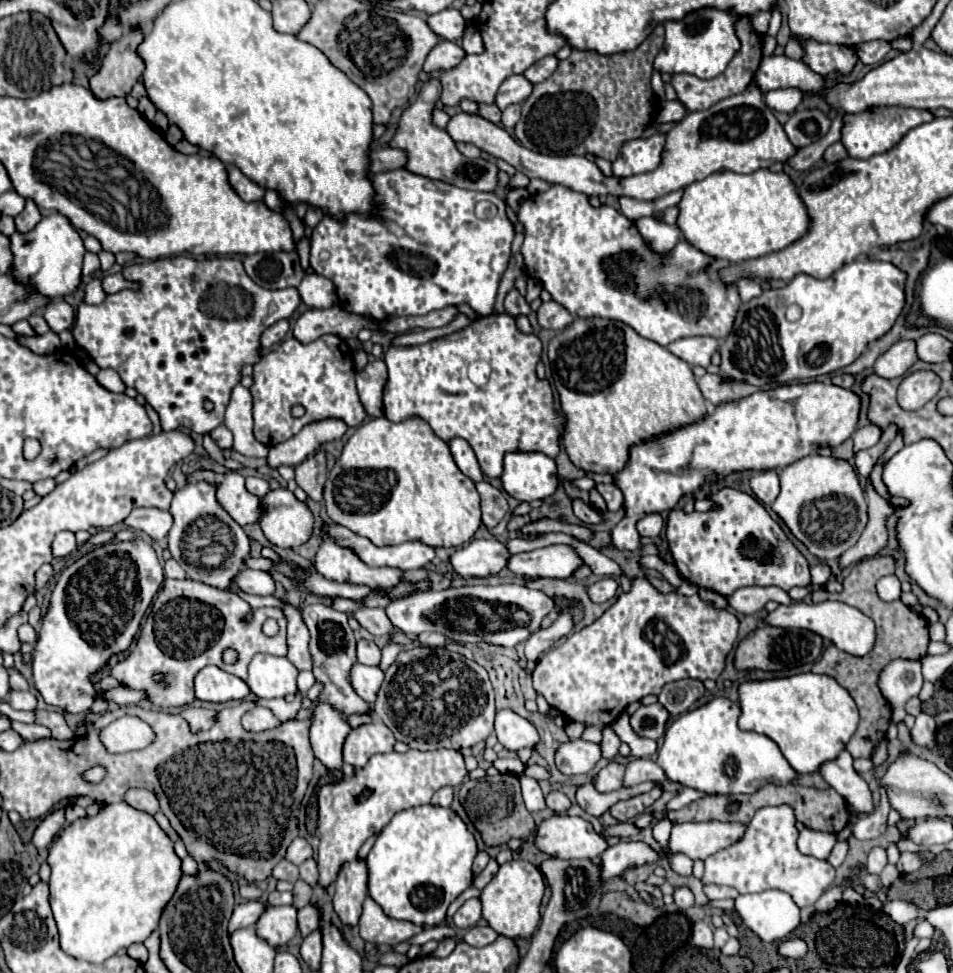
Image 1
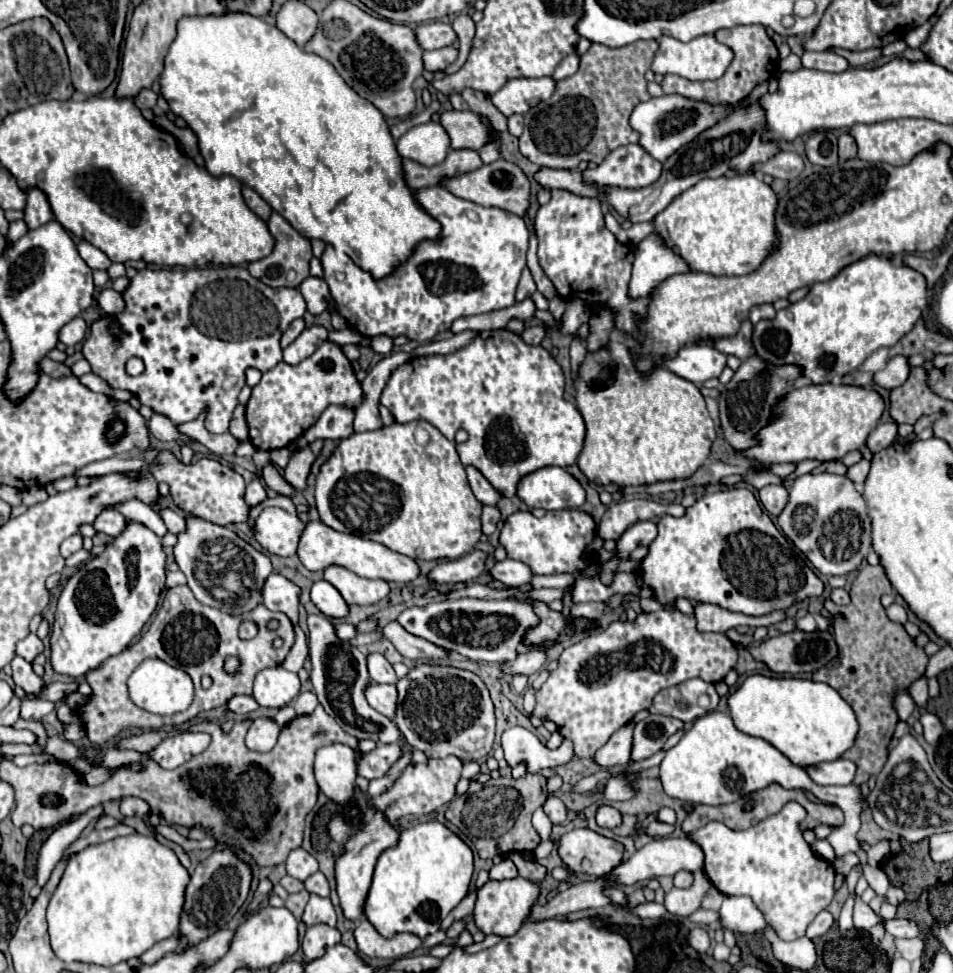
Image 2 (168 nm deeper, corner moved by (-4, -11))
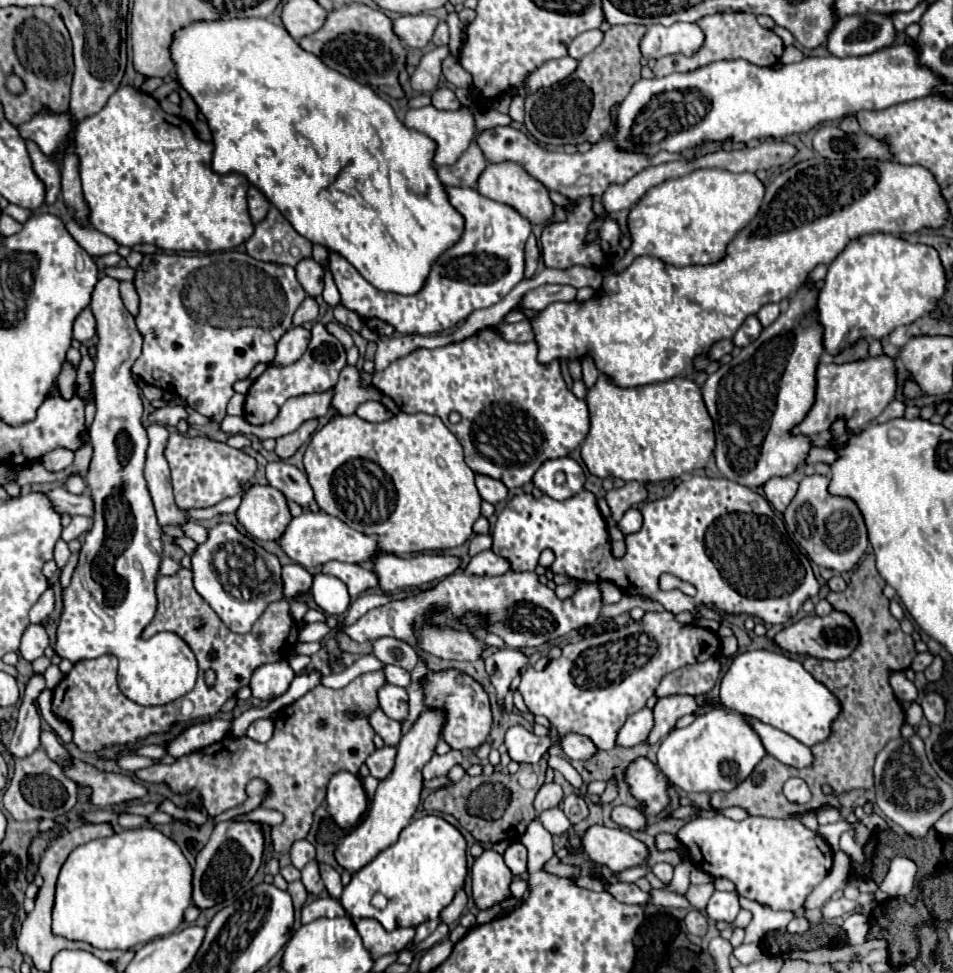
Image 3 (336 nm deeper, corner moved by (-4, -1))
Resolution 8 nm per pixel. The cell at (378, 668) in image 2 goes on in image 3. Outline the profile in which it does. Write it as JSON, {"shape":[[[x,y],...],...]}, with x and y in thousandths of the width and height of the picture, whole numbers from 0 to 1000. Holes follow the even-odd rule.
{"shape":[[[403,683],[403,694],[405,694],[405,700],[407,700],[407,702],[420,704],[420,706],[428,706],[428,704],[430,704],[430,692],[424,690],[422,686]]]}

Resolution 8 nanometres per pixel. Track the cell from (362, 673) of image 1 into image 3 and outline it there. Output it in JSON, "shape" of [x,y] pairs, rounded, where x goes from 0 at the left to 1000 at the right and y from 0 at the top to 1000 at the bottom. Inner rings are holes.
{"shape":[[[411,702],[401,704],[397,708],[397,720],[401,731],[416,741],[422,741],[428,733],[428,712],[424,706],[416,706]]]}

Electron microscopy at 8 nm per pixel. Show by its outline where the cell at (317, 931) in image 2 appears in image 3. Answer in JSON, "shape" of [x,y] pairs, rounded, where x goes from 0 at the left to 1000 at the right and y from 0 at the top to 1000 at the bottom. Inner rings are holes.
{"shape":[[[340,920],[340,922],[334,922],[327,928],[319,930],[319,934],[317,934],[317,951],[323,951],[323,949],[327,949],[327,947],[332,947],[336,942],[350,945],[350,942],[359,942],[359,940],[363,940],[361,932],[355,926],[350,926],[348,922]]]}

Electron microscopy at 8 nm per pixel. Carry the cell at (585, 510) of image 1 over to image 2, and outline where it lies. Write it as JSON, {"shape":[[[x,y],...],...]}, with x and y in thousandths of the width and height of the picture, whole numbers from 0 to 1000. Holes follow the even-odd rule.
{"shape":[[[571,480],[552,488],[544,496],[544,511],[556,523],[569,521],[573,525],[581,525],[611,521],[615,507],[594,482]]]}

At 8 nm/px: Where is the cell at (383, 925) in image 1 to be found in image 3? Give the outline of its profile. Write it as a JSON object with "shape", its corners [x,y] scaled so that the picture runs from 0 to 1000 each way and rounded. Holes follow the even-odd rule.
{"shape":[[[376,945],[371,951],[382,967],[382,973],[392,984],[401,984],[411,977],[420,977],[424,975],[428,967],[434,965],[432,953],[416,953],[413,957],[405,957],[395,945]]]}

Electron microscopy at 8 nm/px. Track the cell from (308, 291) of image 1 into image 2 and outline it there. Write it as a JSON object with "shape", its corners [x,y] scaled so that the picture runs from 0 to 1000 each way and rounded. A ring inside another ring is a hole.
{"shape":[[[321,285],[315,291],[315,301],[321,307],[321,316],[327,324],[336,324],[340,318],[344,318],[344,309],[346,309],[346,297],[342,293],[340,287],[334,285]]]}

